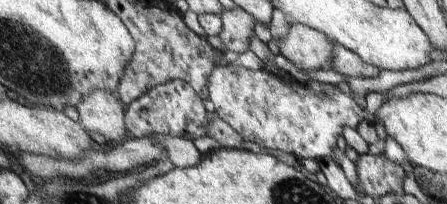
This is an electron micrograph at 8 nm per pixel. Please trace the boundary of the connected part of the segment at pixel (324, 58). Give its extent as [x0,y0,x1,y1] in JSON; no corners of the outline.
[277,23,337,70]

